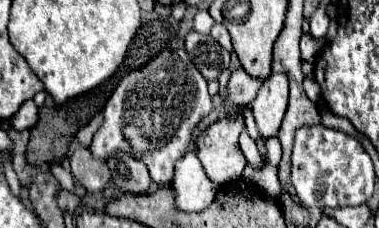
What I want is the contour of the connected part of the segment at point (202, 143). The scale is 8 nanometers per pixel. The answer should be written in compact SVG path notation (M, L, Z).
M238 110L236 118L220 118L194 138L198 158L214 184L228 184L244 172L246 158L238 144L244 126L244 114Z

